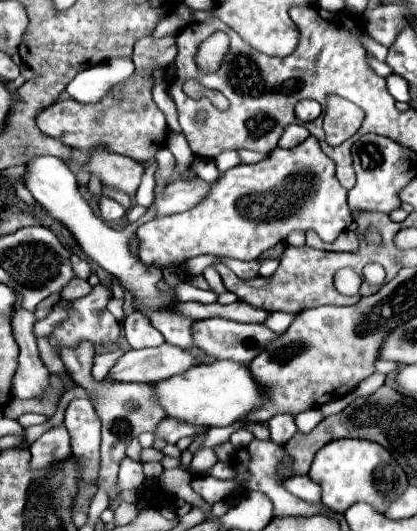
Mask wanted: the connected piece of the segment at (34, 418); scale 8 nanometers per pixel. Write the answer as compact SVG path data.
M26 413L18 419L18 422L23 428L27 428L32 425L39 425L46 423L49 420L49 417L41 414L35 413Z

